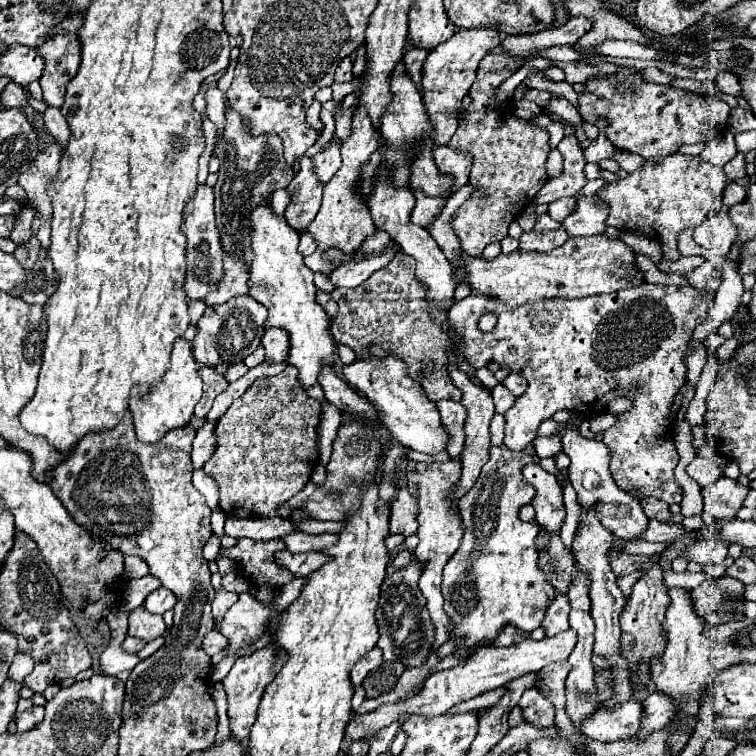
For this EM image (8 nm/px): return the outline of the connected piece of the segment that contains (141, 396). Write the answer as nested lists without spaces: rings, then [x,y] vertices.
[[[176,339],[170,355],[170,369],[162,379],[148,387],[134,387],[130,395],[130,411],[134,415],[134,427],[136,435],[144,443],[156,443],[160,441],[170,429],[184,427],[192,419],[194,405],[202,397],[202,379],[198,375],[198,363],[192,357],[190,343],[186,339]]]

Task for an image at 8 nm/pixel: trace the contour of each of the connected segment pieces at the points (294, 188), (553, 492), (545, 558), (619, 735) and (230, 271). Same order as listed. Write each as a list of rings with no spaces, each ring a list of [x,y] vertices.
[[[302,157],[300,171],[288,185],[288,191],[292,193],[292,201],[284,211],[288,225],[294,227],[298,233],[306,233],[308,225],[314,221],[322,203],[322,187],[324,185],[318,183],[312,171],[312,159]]]
[[[528,463],[522,467],[522,475],[536,489],[536,495],[532,499],[536,521],[542,523],[548,533],[558,533],[564,523],[566,509],[562,503],[562,485],[558,483],[556,475],[546,473],[538,463]]]
[[[538,525],[536,547],[540,553],[538,565],[546,571],[546,581],[550,581],[558,593],[566,593],[576,575],[572,553],[566,551],[560,535],[546,535],[542,525]]]
[[[628,701],[618,703],[614,711],[606,711],[606,705],[600,703],[598,711],[590,719],[582,721],[582,735],[594,741],[612,743],[614,739],[626,739],[638,733],[642,719],[642,703]]]
[[[224,251],[222,263],[224,263],[224,275],[216,283],[216,289],[210,291],[204,299],[208,307],[226,303],[226,301],[230,301],[232,297],[238,297],[238,295],[248,295],[248,279],[250,279],[248,265],[242,259],[238,261],[228,251]]]

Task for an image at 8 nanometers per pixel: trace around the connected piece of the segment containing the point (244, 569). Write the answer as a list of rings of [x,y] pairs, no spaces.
[[[238,539],[238,545],[230,549],[220,549],[226,557],[230,557],[236,563],[236,569],[242,577],[246,577],[250,583],[258,585],[268,581],[272,587],[282,587],[294,577],[290,571],[282,569],[274,561],[274,553],[286,549],[286,545],[280,539],[270,541],[252,541],[252,539]]]

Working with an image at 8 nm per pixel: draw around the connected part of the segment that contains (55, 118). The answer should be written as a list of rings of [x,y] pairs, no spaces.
[[[48,107],[48,109],[42,113],[42,119],[44,119],[46,129],[52,133],[52,137],[54,137],[62,147],[66,147],[68,141],[70,141],[70,129],[68,129],[68,123],[66,123],[66,119],[62,117],[60,109]]]

